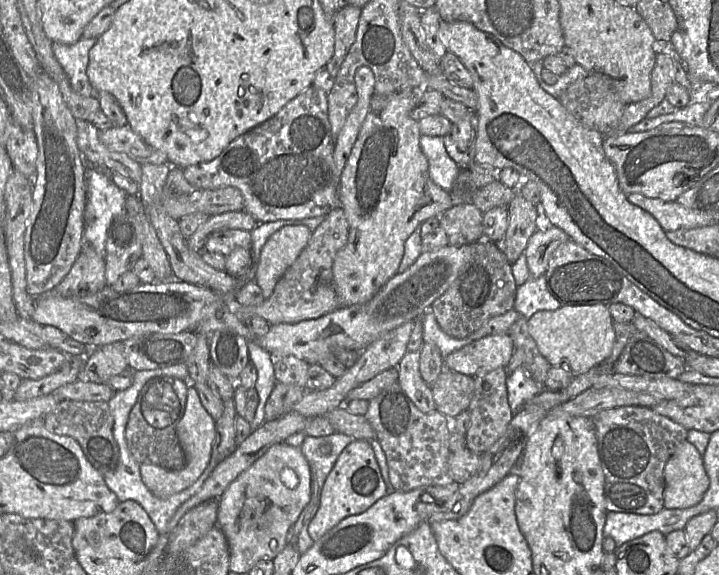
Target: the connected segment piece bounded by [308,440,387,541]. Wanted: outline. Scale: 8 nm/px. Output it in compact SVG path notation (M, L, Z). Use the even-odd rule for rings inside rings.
M355 440L339 455L327 476L320 495L320 505L308 526L313 541L320 539L344 518L363 513L387 494L387 487L372 446L367 440Z

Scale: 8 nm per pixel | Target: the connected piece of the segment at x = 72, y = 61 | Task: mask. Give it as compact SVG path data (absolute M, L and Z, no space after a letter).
M80 38L72 45L53 43L55 58L69 78L72 89L79 95L89 97L96 95L87 77L89 51L97 38Z

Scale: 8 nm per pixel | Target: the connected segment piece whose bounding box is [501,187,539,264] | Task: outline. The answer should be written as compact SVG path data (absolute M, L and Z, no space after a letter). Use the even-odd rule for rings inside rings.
M517 189L508 205L509 223L501 243L501 249L510 264L513 264L525 251L530 237L537 231L537 205L527 200Z

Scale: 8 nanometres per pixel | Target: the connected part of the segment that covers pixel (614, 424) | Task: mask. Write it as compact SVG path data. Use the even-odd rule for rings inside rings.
M644 406L604 409L592 417L597 448L604 474L604 500L608 512L654 515L664 509L664 468L678 445L687 440L688 430Z

